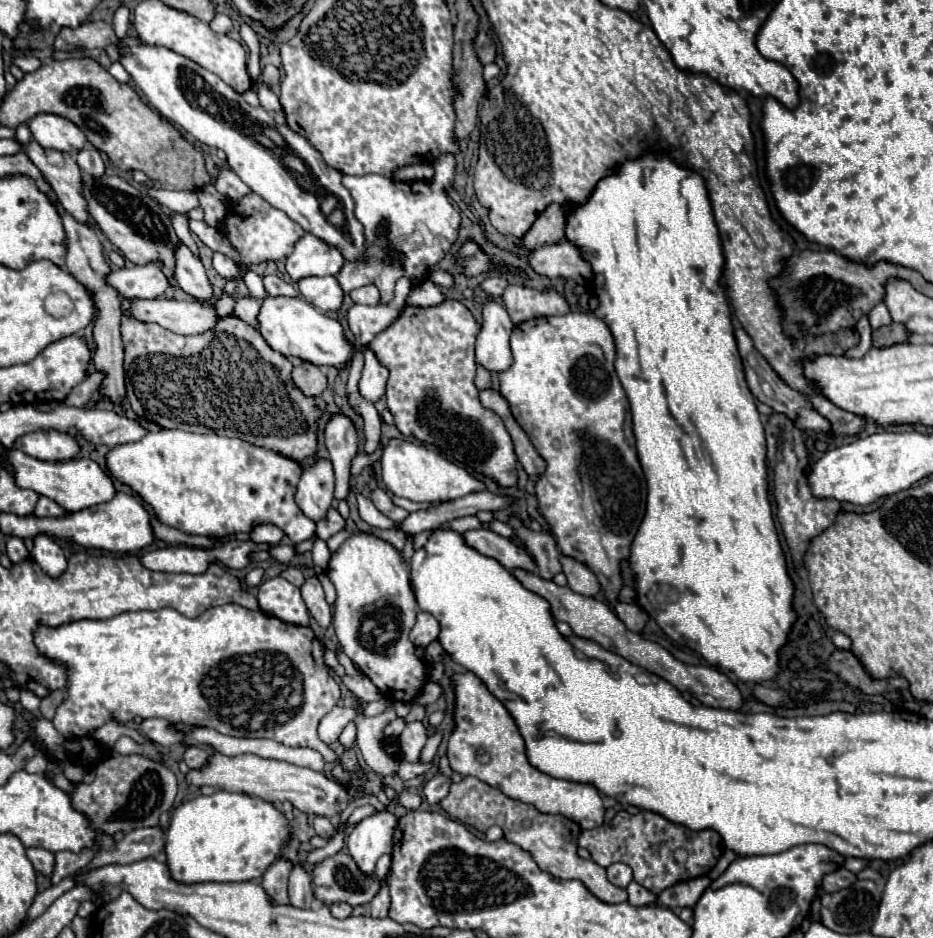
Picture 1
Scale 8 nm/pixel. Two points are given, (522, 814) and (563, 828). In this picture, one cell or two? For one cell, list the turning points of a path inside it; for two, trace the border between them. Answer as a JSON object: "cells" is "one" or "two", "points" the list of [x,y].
{"cells":"one","points":[[543,819]]}

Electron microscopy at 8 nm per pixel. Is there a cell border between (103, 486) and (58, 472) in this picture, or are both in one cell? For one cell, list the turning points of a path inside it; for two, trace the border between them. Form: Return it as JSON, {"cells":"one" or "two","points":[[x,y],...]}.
{"cells":"one","points":[[101,484]]}

